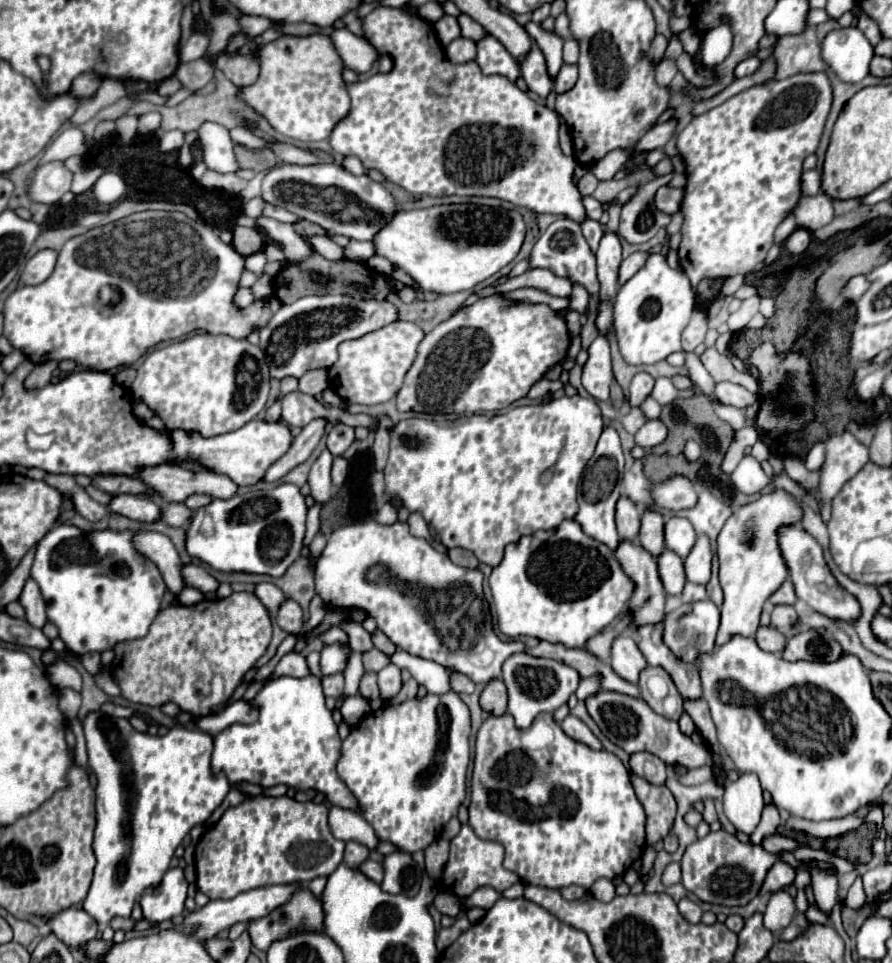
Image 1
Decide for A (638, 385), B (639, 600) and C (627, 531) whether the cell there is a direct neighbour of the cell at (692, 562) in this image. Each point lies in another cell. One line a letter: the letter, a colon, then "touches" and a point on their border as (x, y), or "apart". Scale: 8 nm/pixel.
A: apart
B: apart
C: apart

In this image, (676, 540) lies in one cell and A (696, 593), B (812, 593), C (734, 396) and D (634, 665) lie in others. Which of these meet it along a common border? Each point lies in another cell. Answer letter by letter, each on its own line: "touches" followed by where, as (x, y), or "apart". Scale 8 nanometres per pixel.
A: apart
B: apart
C: apart
D: apart

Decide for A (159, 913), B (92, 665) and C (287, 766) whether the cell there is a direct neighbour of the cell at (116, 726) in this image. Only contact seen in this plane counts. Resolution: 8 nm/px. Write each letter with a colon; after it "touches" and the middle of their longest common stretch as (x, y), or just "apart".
A: touches (153, 888)
B: apart
C: touches (210, 766)

